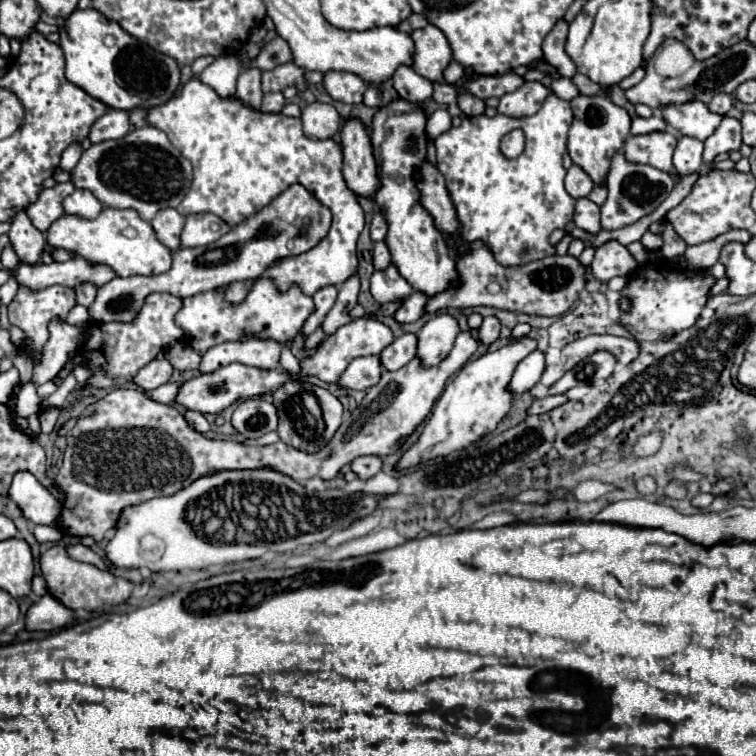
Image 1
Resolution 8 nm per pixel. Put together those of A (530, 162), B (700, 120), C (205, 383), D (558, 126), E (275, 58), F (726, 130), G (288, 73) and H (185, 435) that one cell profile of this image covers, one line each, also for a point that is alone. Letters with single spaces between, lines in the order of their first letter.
A D
B
C
E
F
G
H

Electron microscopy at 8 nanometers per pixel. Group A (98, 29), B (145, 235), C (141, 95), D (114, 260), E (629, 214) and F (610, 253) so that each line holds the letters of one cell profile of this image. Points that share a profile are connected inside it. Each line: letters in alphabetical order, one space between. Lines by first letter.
A C
B D
E
F

